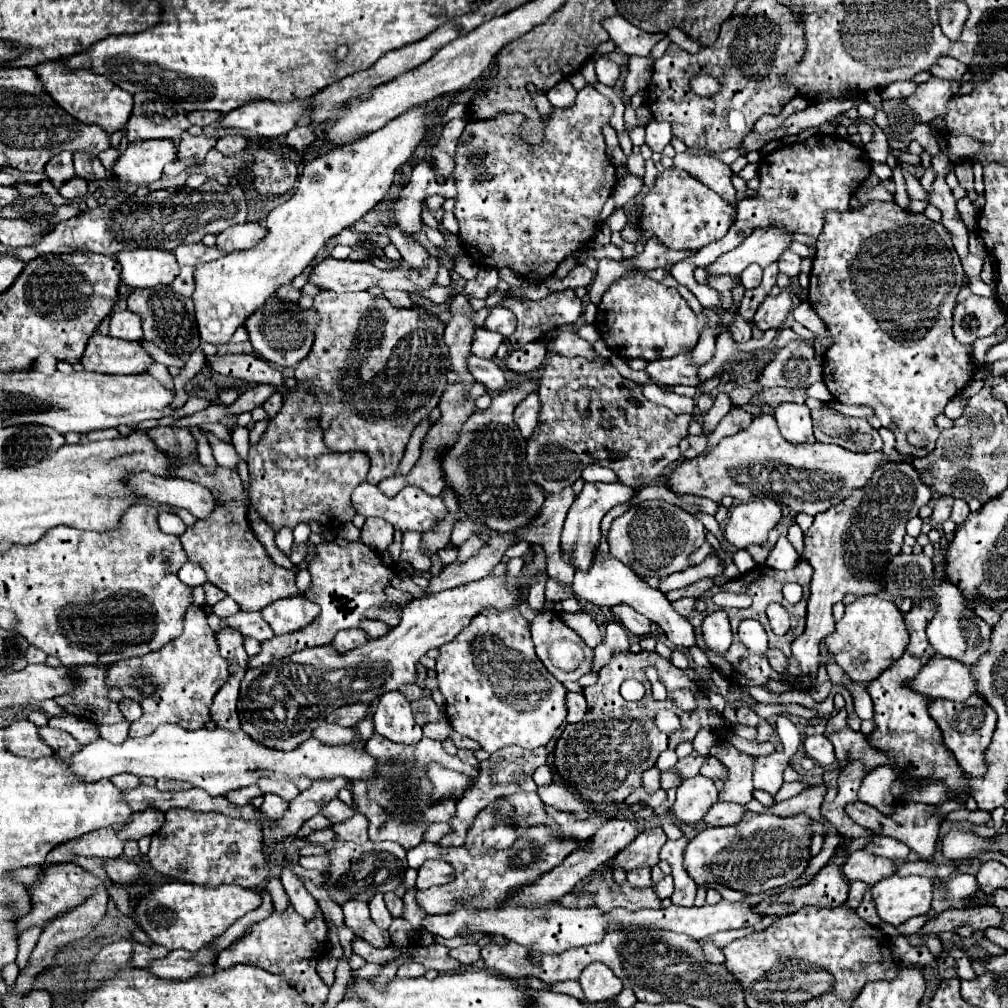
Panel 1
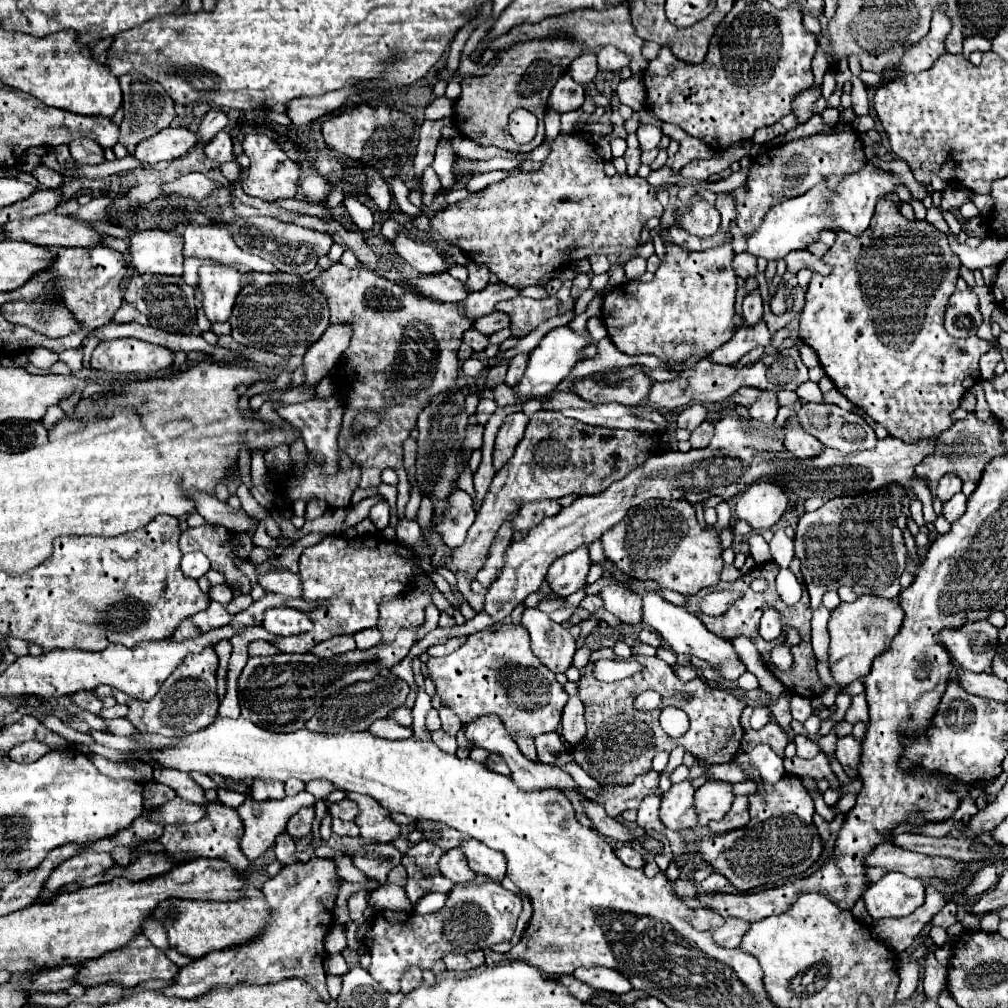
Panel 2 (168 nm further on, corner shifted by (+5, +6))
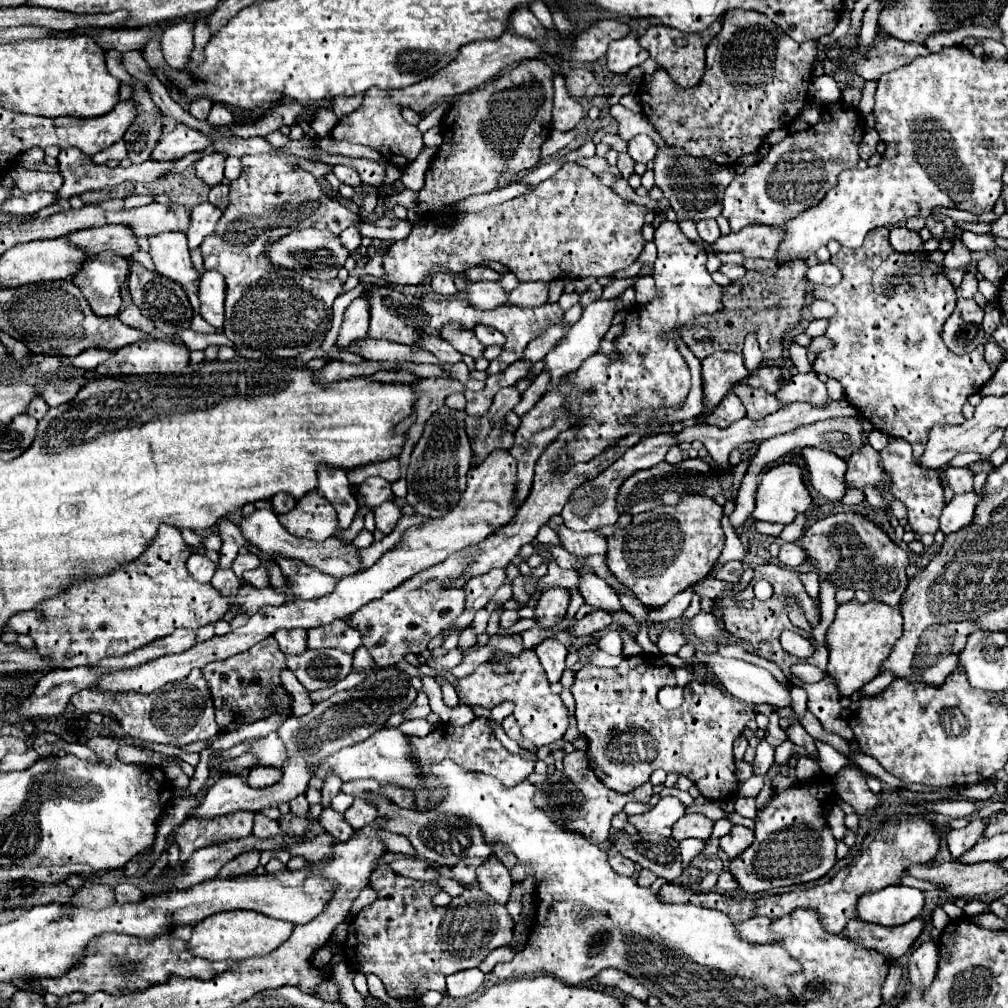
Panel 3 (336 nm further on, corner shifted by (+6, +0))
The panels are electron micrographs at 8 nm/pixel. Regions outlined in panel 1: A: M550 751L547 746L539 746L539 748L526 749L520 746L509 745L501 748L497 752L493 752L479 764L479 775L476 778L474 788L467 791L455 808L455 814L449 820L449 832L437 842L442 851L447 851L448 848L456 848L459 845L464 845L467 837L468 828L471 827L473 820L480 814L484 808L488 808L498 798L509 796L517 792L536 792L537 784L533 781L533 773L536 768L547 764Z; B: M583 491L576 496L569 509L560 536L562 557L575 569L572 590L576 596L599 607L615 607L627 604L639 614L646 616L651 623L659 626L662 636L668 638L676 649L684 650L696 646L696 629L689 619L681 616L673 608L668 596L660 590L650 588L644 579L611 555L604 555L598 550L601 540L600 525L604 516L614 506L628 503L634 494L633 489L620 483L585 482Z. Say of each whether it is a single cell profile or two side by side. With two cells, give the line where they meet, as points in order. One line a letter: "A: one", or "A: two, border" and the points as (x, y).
A: one
B: two, border (597, 549), (591, 559), (590, 567), (586, 571), (581, 571), (578, 568), (575, 570)

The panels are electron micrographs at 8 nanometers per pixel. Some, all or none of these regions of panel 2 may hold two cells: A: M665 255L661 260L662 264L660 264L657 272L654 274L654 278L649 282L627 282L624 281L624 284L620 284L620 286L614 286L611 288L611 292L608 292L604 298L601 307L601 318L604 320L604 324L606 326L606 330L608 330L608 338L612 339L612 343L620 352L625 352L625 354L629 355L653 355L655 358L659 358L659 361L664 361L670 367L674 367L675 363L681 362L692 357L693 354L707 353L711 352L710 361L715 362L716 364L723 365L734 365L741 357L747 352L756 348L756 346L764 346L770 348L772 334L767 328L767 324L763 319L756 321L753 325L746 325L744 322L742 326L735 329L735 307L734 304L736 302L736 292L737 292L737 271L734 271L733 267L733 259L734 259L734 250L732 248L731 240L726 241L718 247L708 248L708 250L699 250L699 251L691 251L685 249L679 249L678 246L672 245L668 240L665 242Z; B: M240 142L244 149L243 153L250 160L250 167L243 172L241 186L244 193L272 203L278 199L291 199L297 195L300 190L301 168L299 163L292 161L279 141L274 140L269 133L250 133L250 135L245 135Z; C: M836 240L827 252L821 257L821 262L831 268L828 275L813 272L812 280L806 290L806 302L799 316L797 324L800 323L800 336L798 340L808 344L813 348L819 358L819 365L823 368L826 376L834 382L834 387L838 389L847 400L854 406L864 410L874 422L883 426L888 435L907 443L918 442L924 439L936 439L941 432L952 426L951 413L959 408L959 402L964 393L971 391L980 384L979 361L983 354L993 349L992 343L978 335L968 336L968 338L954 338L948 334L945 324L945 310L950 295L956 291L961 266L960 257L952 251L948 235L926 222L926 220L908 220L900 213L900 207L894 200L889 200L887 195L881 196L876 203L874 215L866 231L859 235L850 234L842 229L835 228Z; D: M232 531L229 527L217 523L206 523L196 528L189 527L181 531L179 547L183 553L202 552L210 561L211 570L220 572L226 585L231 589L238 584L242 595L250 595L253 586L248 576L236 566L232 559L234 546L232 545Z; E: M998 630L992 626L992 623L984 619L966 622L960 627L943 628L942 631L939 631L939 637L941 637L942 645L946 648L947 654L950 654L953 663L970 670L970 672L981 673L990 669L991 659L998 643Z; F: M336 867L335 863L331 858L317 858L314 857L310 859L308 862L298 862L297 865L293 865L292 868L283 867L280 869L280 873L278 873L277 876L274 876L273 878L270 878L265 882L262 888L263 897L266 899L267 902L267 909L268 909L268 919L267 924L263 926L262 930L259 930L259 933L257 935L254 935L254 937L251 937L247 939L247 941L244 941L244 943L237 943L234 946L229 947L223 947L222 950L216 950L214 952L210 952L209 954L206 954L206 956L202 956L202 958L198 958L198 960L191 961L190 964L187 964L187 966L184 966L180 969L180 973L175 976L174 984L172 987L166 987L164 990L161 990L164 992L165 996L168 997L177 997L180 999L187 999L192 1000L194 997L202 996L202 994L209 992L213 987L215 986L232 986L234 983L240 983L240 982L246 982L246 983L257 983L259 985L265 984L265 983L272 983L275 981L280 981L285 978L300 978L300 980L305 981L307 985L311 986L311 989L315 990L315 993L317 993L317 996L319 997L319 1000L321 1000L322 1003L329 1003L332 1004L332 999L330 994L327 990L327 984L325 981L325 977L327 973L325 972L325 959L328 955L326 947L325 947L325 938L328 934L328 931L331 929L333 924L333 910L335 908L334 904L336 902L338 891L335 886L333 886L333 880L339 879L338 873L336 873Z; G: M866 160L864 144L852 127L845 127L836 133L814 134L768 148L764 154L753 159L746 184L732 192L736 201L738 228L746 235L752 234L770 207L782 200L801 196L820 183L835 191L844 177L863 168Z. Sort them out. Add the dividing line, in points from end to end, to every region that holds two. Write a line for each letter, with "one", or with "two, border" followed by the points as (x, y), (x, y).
A: two, border (736, 329), (731, 338), (723, 342), (711, 353)
B: one
C: one
D: one
E: one
F: one
G: one

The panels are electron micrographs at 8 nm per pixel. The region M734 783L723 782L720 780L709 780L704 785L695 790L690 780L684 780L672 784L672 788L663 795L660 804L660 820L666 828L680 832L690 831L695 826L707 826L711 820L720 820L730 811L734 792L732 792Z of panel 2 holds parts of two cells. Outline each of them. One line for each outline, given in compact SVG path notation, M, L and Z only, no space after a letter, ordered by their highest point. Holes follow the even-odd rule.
M690 780L672 784L672 788L663 795L660 804L660 820L666 828L680 832L690 831L698 825L697 807L695 807L695 790Z
M709 780L698 788L694 802L699 819L697 826L707 826L711 820L724 818L735 797L732 786L734 783Z

